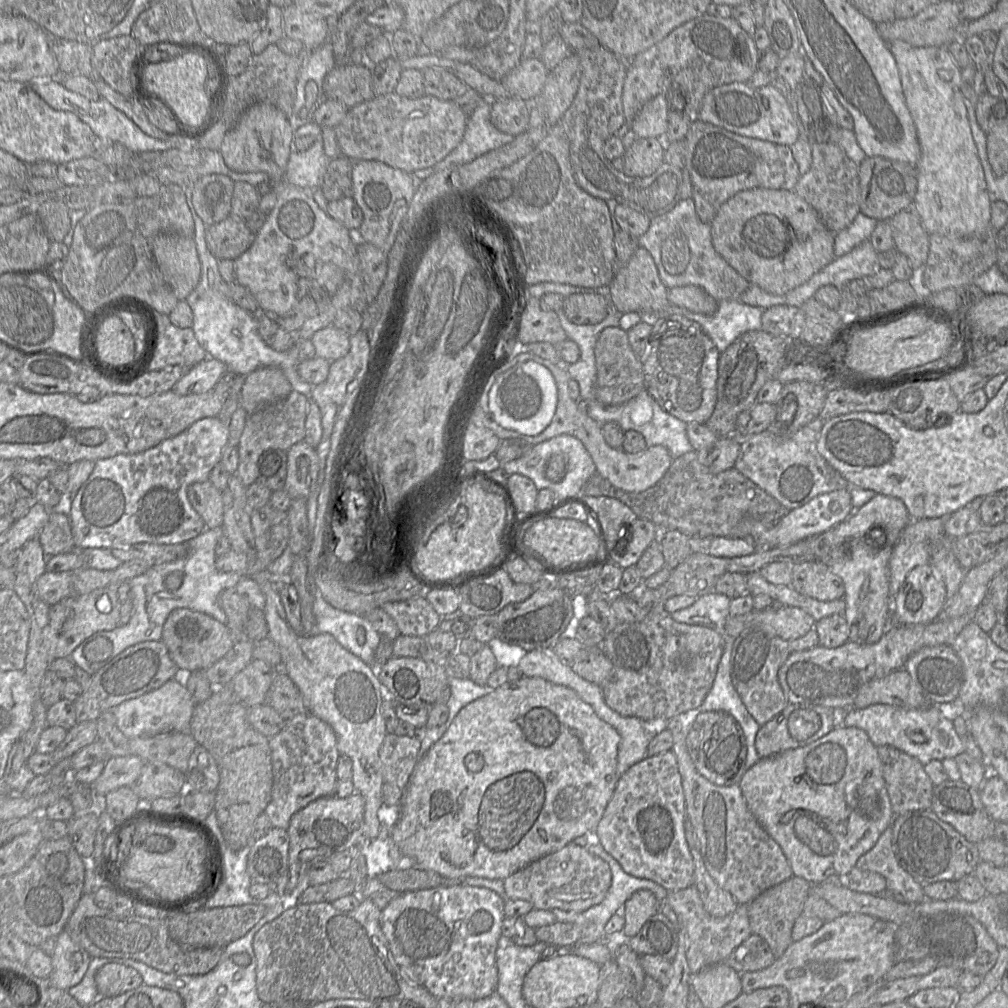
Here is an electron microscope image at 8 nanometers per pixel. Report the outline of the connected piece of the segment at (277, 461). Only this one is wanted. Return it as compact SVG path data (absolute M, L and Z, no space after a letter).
M270 449L265 451L257 464L257 482L271 491L283 490L287 476L287 451Z

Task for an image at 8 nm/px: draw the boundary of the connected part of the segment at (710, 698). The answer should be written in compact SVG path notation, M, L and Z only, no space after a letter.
M725 636L725 645L711 690L699 707L701 712L723 711L732 715L742 728L747 744L746 771L755 765L760 756L755 738L760 725L747 711L731 679L731 654L735 638Z

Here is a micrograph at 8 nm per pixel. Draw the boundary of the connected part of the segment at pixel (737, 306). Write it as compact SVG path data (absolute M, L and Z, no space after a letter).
M728 299L718 301L717 311L713 315L695 313L669 304L660 312L641 314L641 320L653 326L661 317L681 314L697 322L722 353L742 334L761 330L761 316L764 311L761 307L744 304L739 299Z

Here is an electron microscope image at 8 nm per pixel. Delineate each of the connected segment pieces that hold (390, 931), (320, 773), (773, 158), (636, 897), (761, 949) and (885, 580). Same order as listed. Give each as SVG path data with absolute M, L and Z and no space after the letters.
M439 886L400 893L381 911L380 926L391 953L410 980L422 985L438 1000L477 1000L497 990L496 950L502 936L505 900L485 887Z
M306 713L286 720L282 730L269 738L273 787L271 800L264 810L272 827L287 830L292 816L312 801L331 796L337 782L337 763L340 753L337 737L329 724Z
M694 118L685 137L686 168L692 181L692 198L699 219L710 224L715 218L720 206L736 193L752 188L794 190L799 177L799 167L791 148L787 145L747 137L730 132Z
M642 889L634 892L621 910L625 918L622 933L627 938L632 938L638 934L644 924L660 911L660 904L650 890Z
M751 934L725 960L738 973L763 970L775 962L768 943L756 934Z
M877 493L846 520L816 535L823 541L820 562L827 565L844 582L846 607L843 615L850 630L849 641L874 644L891 625L892 601L888 564L902 531L910 522L910 514L901 499Z

